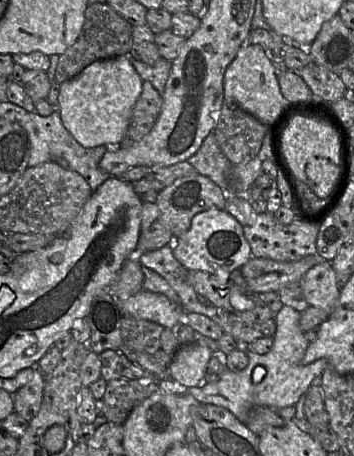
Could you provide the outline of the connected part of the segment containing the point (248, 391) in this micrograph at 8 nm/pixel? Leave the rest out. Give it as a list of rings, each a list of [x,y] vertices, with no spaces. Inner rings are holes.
[[[283,305],[275,314],[276,332],[273,337],[272,349],[264,355],[247,349],[249,363],[243,370],[238,372],[229,370],[226,367],[226,354],[218,350],[212,352],[212,356],[217,357],[224,364],[225,370],[217,382],[201,382],[198,386],[187,387],[168,377],[159,382],[158,388],[178,395],[190,394],[200,403],[224,407],[243,423],[247,422],[250,412],[255,407],[284,408],[294,406],[301,396],[306,395],[314,380],[316,381],[329,365],[328,360],[324,358],[307,365],[302,364],[309,342],[305,333],[300,329],[300,317],[300,312],[290,306]],[[257,366],[263,366],[266,369],[266,374],[261,381],[255,383],[252,374]]]

